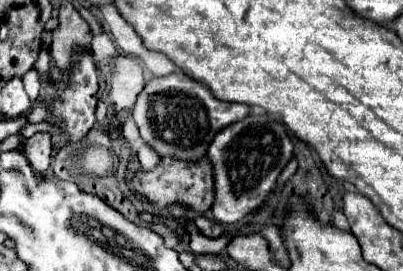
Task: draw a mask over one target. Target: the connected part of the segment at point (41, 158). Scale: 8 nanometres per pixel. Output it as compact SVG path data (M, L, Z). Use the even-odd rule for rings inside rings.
M35 133L33 137L29 137L29 141L25 145L25 153L27 153L29 163L33 165L35 173L43 175L51 163L51 135Z

